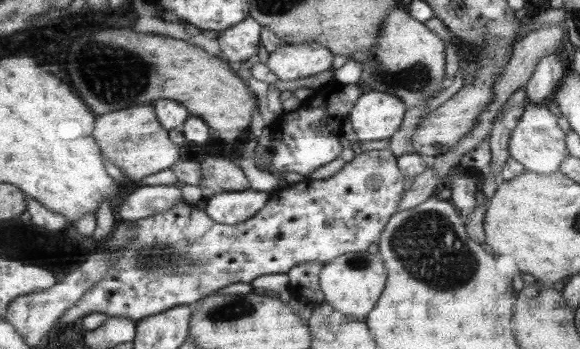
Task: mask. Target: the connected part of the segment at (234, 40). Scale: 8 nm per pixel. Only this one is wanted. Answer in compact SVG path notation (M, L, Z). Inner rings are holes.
M249 17L220 32L218 42L226 61L239 66L243 61L256 57L262 26L254 17Z

